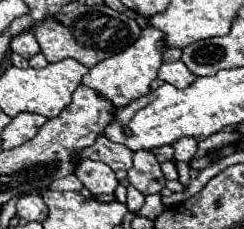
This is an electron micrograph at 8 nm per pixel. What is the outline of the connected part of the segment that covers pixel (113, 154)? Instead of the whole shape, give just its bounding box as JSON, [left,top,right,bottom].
[72,134,134,170]

